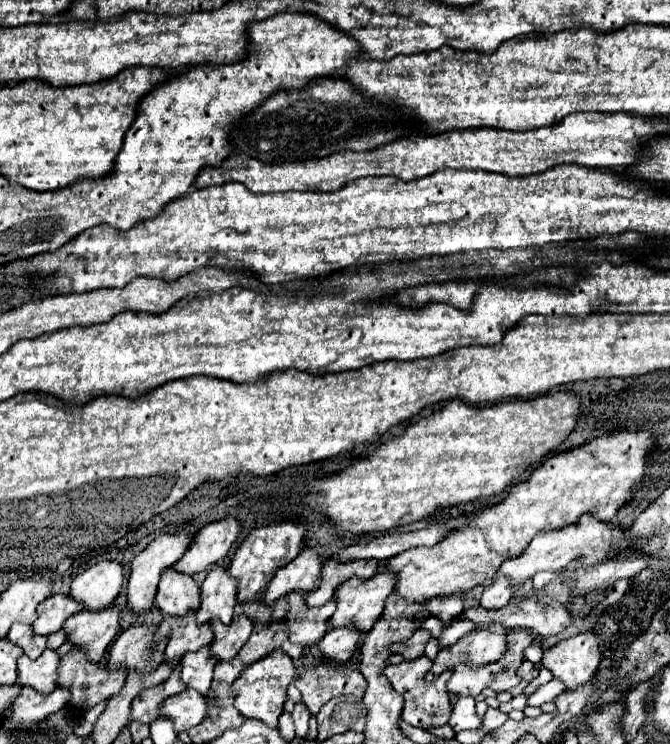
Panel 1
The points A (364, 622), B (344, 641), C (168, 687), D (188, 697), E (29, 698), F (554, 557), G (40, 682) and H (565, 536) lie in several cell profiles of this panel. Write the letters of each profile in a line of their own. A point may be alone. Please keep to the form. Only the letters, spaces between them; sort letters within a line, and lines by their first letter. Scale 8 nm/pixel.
A
B
C
D
E
F H
G

